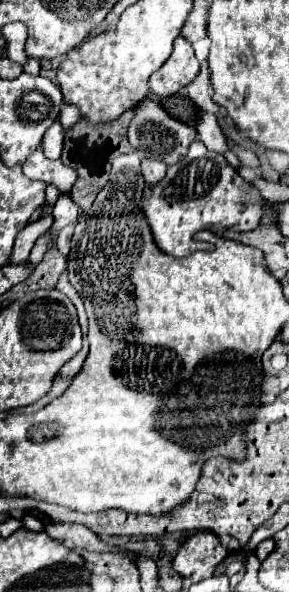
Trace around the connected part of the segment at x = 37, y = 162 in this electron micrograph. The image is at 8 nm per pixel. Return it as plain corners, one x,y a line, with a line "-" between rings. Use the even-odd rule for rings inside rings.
39,147
25,159
23,173
25,173
29,179
57,185
61,193
63,193
63,191
69,191
69,189
73,187
73,181
75,181
73,169
69,169
69,167
63,165
61,161
51,161
51,159
47,159

